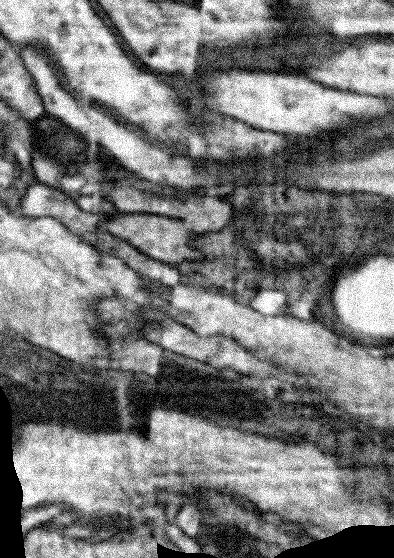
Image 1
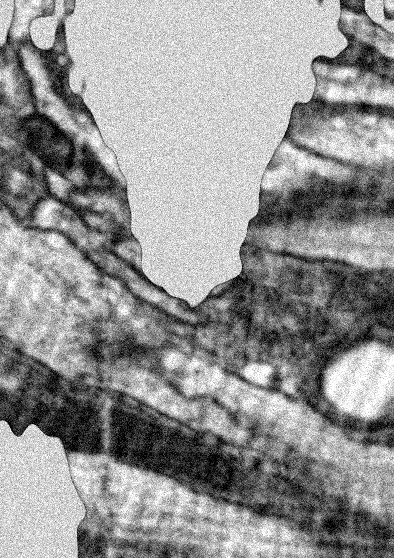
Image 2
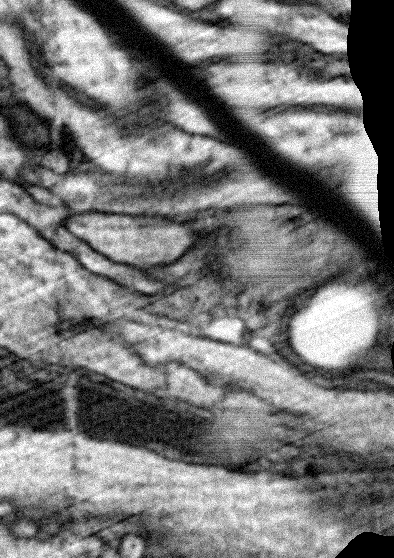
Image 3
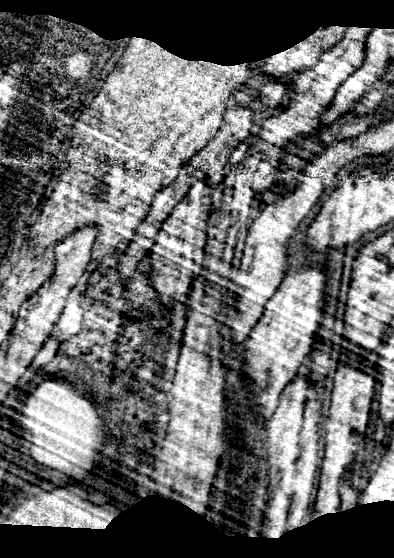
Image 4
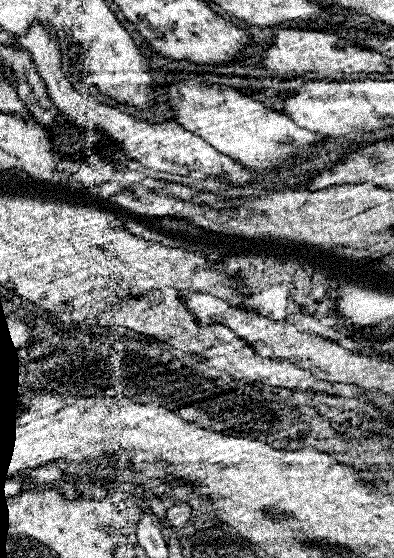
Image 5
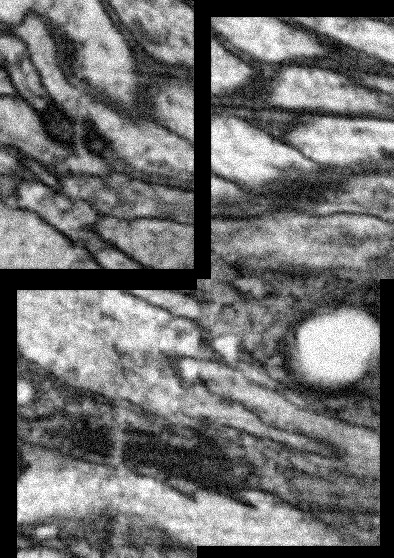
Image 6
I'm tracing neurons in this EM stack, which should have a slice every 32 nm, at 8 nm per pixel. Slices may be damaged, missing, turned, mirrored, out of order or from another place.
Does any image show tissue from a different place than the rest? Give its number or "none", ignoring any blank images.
none

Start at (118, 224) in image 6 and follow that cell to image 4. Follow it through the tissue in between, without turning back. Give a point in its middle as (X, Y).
(176, 258)

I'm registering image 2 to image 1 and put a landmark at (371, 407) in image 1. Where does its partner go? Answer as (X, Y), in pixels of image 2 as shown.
(346, 490)

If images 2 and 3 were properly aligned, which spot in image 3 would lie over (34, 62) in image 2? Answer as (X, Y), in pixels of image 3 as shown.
(10, 45)

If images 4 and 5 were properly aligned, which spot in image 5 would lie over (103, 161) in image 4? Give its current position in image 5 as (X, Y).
(108, 289)

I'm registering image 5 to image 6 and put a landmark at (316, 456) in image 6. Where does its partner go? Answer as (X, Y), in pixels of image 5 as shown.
(370, 407)

